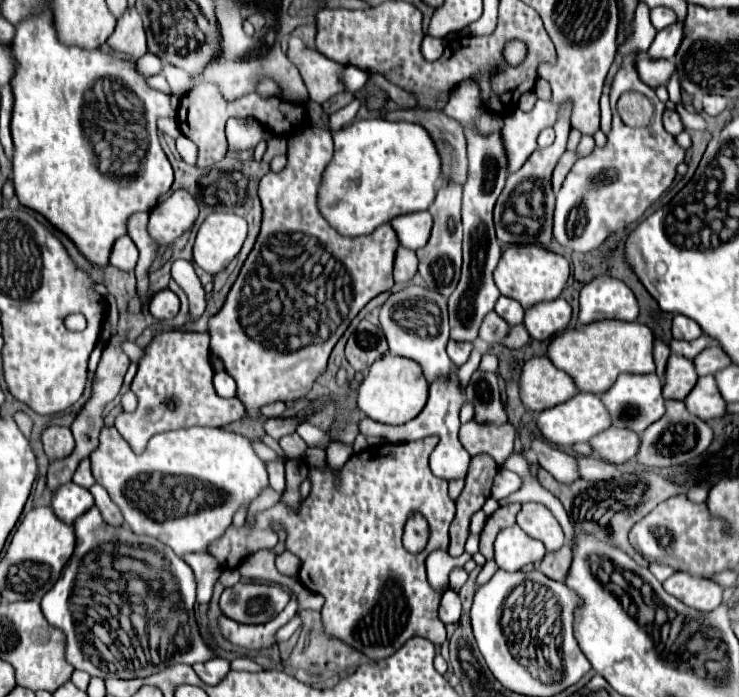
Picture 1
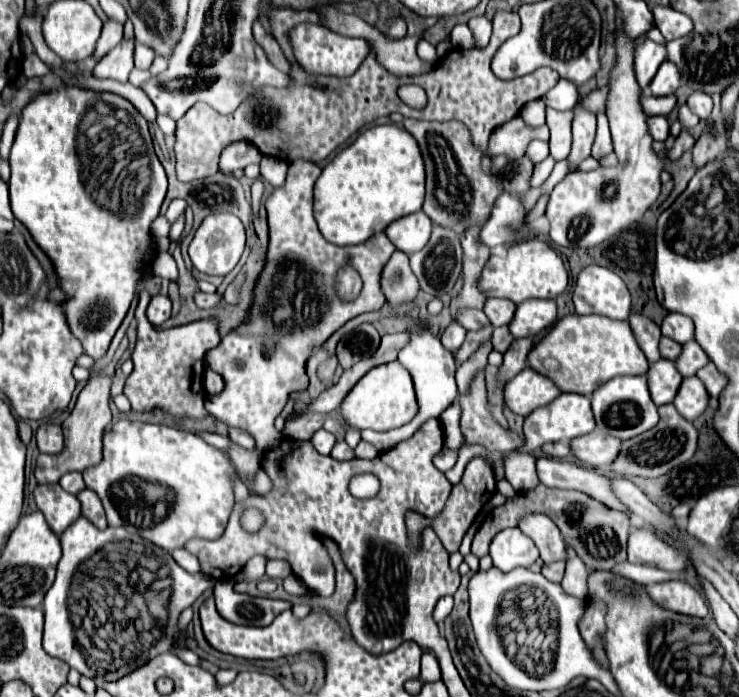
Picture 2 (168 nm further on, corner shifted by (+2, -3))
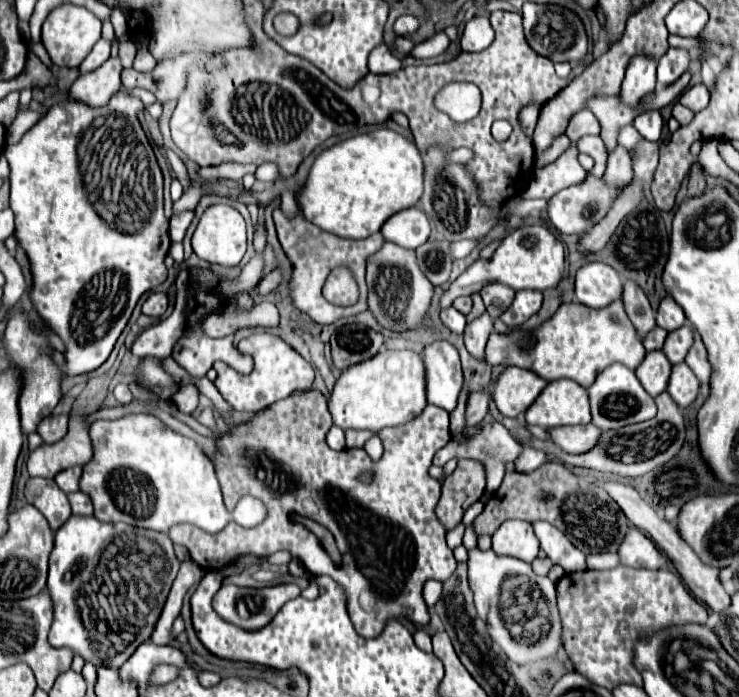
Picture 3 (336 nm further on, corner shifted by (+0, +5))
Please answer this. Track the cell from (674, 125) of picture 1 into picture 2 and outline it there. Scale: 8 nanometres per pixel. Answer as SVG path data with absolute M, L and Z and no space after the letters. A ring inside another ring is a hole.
M652 116L648 120L648 132L650 132L652 140L664 142L668 138L668 120L664 116Z

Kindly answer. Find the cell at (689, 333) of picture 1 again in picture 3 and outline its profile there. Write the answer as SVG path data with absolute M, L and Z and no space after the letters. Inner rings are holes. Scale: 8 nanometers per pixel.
M666 296L660 302L658 314L656 314L656 322L658 322L658 326L662 326L668 332L672 332L672 330L680 328L686 322L686 314L684 314L682 306L678 306L670 296Z

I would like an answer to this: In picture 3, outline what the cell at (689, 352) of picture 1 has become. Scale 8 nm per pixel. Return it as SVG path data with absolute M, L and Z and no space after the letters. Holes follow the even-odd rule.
M654 328L654 332L648 332L646 336L644 336L644 348L650 352L650 350L662 350L662 346L664 346L664 340L666 340L666 336L668 336L668 332L664 330L664 328Z

